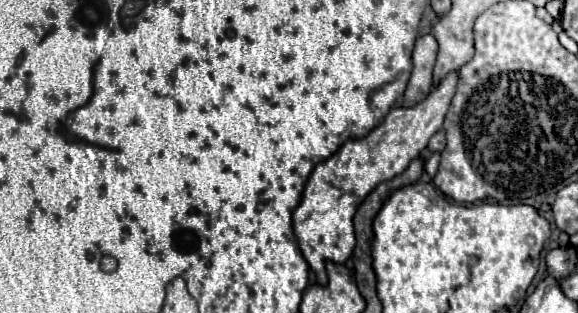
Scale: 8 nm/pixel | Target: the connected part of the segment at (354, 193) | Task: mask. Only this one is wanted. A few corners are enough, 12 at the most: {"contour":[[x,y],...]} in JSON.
{"contour":[[458,74],[394,106],[306,182],[292,224],[326,286],[354,250],[352,218],[442,128]]}

